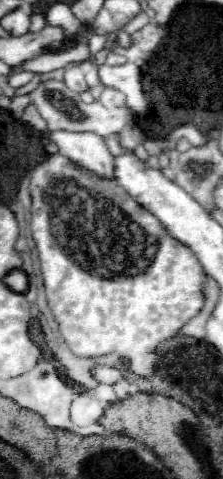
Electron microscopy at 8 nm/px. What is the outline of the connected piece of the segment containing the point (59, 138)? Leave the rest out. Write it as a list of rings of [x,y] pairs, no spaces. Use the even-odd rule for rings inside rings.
[[[65,130],[51,132],[51,142],[59,146],[59,152],[71,158],[77,166],[101,176],[115,180],[115,162],[113,156],[97,134],[71,134]]]

